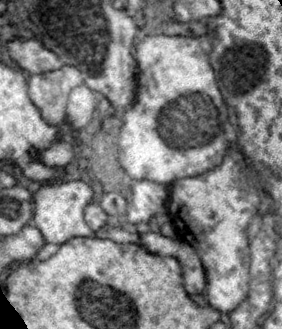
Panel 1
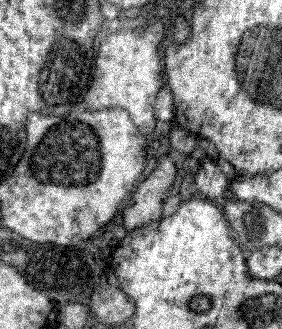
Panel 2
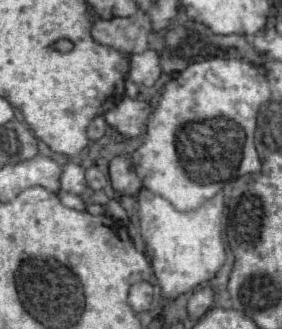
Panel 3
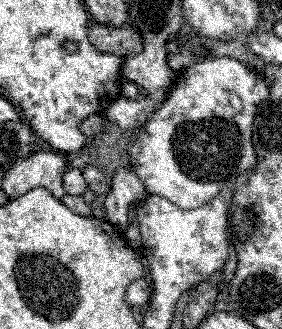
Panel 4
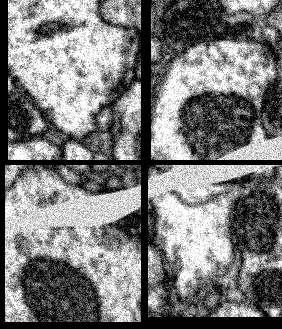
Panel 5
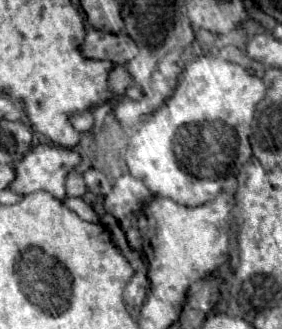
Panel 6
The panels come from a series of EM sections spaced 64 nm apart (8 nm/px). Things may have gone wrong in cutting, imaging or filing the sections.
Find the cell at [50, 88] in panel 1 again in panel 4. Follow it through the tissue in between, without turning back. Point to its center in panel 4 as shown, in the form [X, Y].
[126, 41]

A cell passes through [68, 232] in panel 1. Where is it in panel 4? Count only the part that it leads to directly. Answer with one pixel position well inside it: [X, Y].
[44, 169]

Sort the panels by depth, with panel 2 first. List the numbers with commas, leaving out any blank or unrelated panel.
2, 5, 3, 4, 6, 1

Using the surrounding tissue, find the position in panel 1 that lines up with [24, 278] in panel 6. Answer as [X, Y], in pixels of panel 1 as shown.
[92, 320]

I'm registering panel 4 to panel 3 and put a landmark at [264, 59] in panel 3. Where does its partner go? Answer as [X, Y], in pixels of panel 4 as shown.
[264, 59]

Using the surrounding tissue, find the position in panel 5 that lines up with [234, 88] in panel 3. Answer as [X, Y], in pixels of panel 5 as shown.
[241, 67]

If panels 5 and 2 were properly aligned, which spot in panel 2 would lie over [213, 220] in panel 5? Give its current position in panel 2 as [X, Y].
[103, 86]

